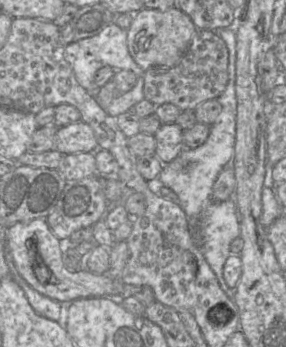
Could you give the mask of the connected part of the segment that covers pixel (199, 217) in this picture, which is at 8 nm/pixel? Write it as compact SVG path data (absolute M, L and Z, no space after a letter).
M215 29L213 32L223 39L228 49L228 82L225 90L218 97L222 106L221 113L210 126L207 140L199 147L184 148L172 162L164 165L156 182L170 188L178 196L178 203L186 214L191 234L215 273L220 287L234 301L234 289L227 285L223 277L223 267L227 258L232 255L231 242L240 237L239 212L234 198L215 201L212 198L212 191L217 176L224 168L231 165L234 157L237 113L236 34L230 29Z

